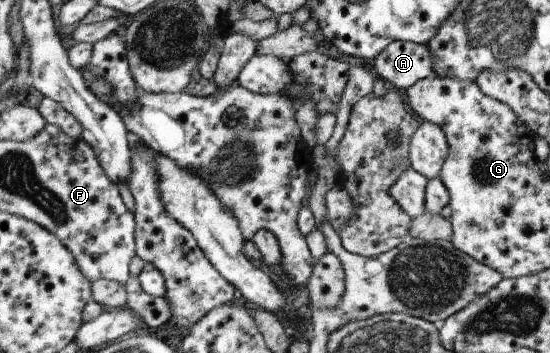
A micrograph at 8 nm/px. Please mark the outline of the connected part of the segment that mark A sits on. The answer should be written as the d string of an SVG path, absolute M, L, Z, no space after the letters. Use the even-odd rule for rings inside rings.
M395 41L373 60L373 72L391 88L407 92L417 81L436 76L435 64L426 44Z

